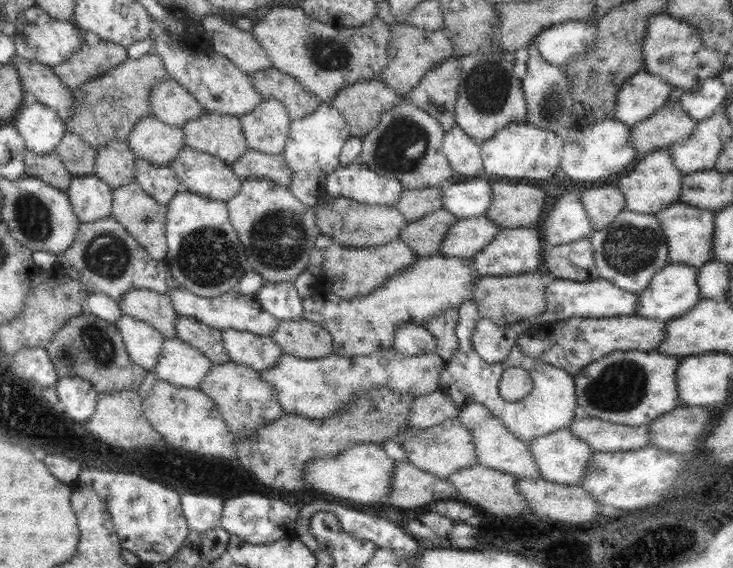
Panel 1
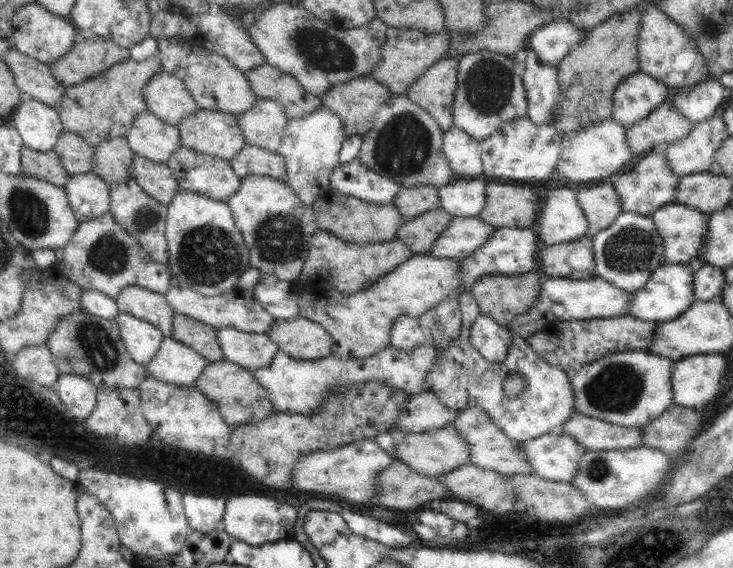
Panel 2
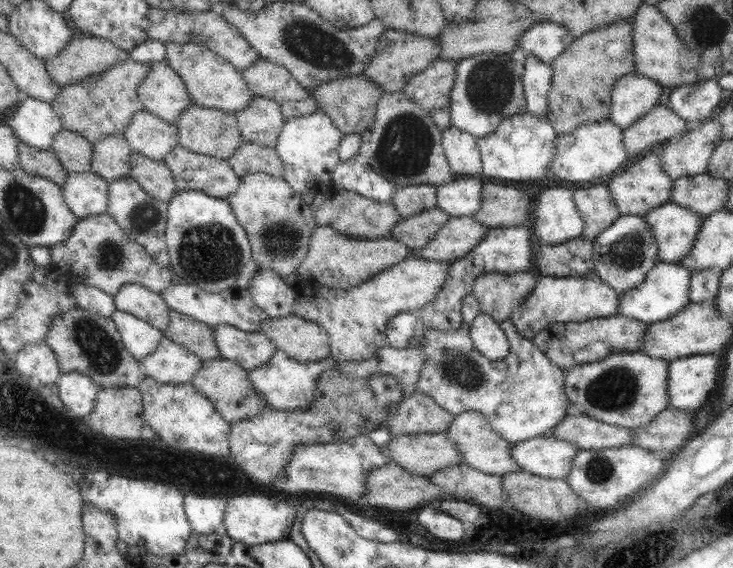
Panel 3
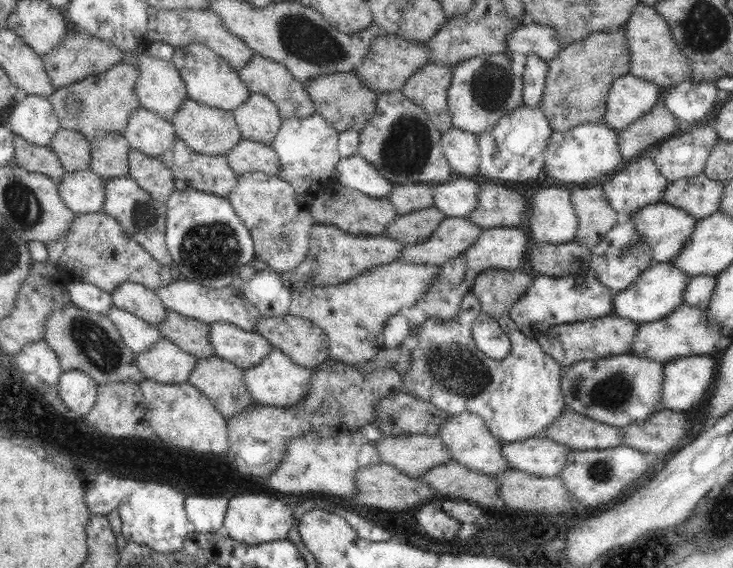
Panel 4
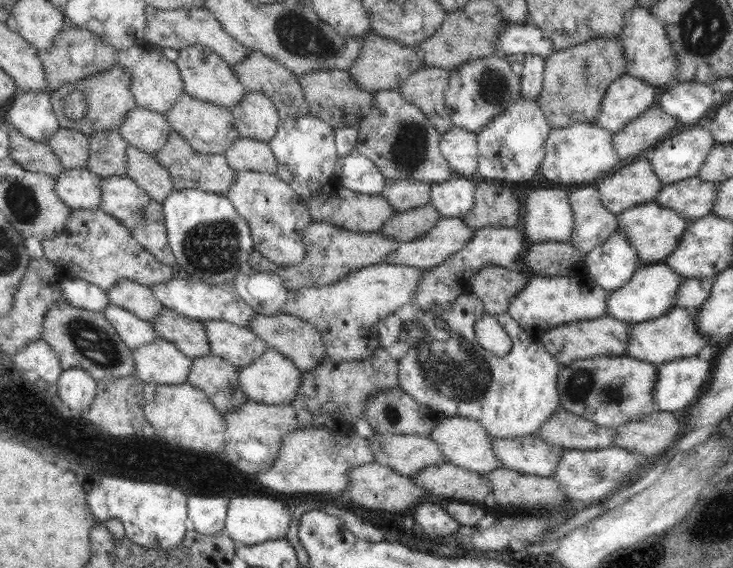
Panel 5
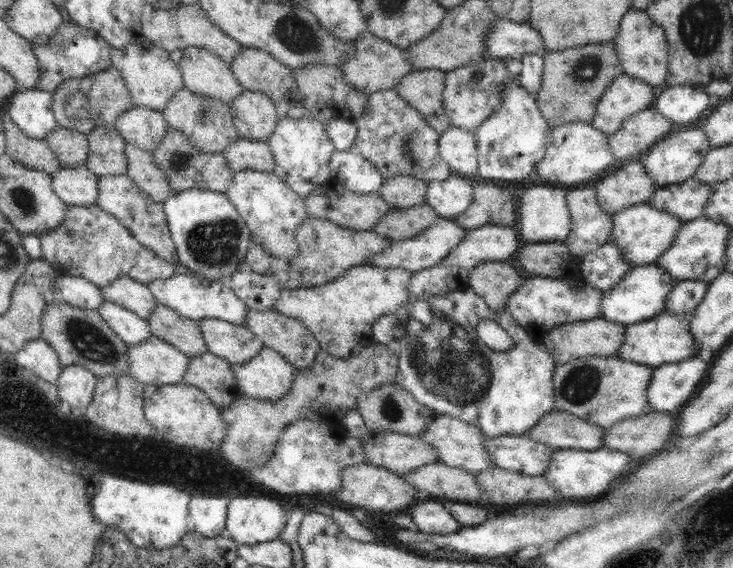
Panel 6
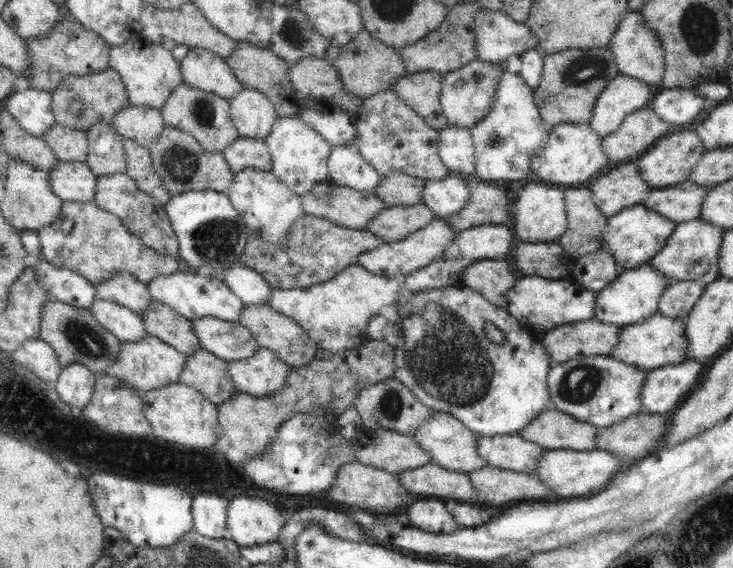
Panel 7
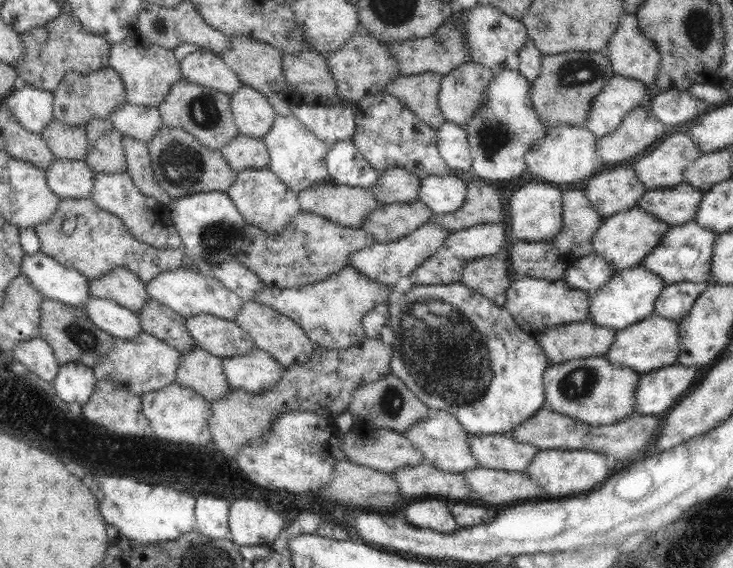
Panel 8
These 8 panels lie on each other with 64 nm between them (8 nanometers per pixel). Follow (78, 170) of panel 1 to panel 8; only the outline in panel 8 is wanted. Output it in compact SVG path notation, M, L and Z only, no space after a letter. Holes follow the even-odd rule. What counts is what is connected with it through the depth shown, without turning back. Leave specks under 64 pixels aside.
M53 120L42 129L41 138L56 159L82 160L88 151L88 138L84 126L70 126Z

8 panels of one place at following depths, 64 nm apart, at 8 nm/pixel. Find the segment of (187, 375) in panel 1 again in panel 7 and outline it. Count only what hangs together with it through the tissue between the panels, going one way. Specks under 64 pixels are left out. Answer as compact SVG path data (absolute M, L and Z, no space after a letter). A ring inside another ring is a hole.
M145 334L144 338L136 342L122 342L117 360L100 375L116 377L140 392L154 390L170 383L178 383L186 359L187 356L175 350L173 346L162 342L151 334Z

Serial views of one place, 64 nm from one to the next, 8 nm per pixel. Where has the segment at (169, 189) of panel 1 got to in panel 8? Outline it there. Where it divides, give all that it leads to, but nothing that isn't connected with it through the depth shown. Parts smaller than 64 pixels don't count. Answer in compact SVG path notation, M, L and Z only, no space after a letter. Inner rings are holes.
M123 137L121 144L127 162L126 173L136 188L142 194L155 198L161 205L169 205L172 198L155 179L147 144L131 137Z

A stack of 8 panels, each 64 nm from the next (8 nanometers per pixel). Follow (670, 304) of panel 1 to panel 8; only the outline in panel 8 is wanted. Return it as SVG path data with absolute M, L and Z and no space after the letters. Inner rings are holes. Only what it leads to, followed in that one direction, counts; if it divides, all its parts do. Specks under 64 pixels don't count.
M642 265L615 270L607 284L589 292L588 320L600 326L613 328L615 331L640 322L655 312L655 302L665 285L657 274L651 273Z

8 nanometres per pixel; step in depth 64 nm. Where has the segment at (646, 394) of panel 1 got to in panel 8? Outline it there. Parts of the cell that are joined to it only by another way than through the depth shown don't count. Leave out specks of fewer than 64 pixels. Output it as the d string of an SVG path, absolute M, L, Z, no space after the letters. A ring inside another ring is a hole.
M605 356L551 363L543 377L546 407L587 425L614 424L635 413L634 395L639 375L630 367L610 362Z

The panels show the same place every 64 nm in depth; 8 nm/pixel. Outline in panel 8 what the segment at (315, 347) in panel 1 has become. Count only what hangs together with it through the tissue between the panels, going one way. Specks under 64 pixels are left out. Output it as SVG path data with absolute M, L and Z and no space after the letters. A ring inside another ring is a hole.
M256 300L243 303L235 321L253 338L256 348L268 352L283 367L304 364L314 353L314 343L297 322Z

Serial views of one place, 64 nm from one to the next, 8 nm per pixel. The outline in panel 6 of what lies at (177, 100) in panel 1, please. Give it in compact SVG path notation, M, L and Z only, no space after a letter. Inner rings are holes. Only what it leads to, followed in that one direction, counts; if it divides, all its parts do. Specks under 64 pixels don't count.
M148 40L131 42L120 49L111 47L110 56L113 67L124 78L134 107L142 106L162 112L174 94L185 88L180 68L170 59L169 52Z

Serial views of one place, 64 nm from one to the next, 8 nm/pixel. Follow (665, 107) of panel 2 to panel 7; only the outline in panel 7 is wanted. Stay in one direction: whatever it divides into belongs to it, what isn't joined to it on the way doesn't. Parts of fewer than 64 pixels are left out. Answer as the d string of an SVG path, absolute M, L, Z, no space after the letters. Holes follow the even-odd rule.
M645 107L624 117L618 130L602 138L600 146L615 165L626 158L640 157L667 132L668 123L656 116L653 109Z

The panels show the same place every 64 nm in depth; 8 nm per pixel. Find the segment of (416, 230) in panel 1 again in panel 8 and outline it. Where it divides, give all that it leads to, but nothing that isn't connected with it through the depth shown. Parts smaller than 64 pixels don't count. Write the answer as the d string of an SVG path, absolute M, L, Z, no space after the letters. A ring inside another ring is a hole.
M420 200L412 203L396 202L380 206L368 214L360 229L369 232L376 243L391 243L411 234L432 220L432 216L432 210Z

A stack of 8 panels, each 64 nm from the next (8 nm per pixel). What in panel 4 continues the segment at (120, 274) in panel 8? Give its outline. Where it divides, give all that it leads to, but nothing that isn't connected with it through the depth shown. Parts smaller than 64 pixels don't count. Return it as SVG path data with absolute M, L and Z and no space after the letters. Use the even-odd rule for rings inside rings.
M123 282L111 293L111 299L113 306L126 310L155 327L164 322L167 308L155 291L143 284Z

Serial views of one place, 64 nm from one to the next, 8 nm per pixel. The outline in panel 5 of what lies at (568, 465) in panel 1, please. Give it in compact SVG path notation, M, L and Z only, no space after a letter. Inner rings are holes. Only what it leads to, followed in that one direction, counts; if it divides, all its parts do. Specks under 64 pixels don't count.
M530 434L518 438L491 438L491 447L507 469L539 477L552 476L563 453L561 446Z

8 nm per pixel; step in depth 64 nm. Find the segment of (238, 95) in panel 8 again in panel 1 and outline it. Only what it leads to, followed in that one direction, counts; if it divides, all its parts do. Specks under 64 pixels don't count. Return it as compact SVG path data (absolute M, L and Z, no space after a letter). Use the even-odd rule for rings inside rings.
M262 99L260 105L239 119L249 149L264 154L282 154L291 118L279 101Z

